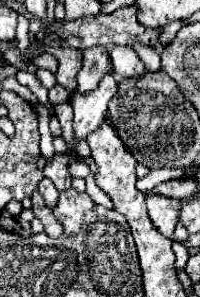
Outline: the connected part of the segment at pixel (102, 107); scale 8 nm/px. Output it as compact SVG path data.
M114 74L104 76L104 80L100 82L100 88L92 92L92 96L80 96L78 92L74 92L72 130L76 140L86 140L86 136L92 134L102 124L104 112L108 108L108 100L114 96L114 92L116 92Z

